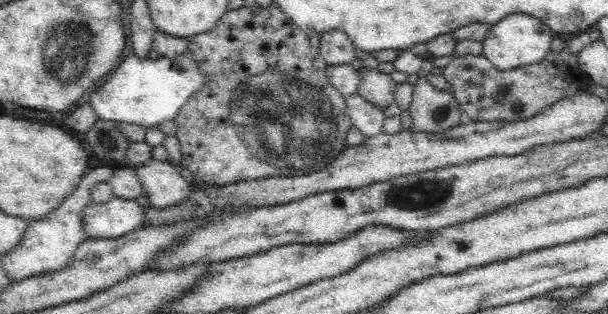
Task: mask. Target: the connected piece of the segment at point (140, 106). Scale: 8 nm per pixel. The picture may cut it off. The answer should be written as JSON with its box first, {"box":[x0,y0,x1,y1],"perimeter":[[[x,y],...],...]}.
{"box":[89,50,210,128],"perimeter":[[[187,50],[175,58],[151,59],[129,55],[124,58],[109,78],[96,86],[89,93],[89,104],[101,120],[119,123],[131,123],[147,128],[157,128],[166,120],[175,120],[180,108],[187,99],[203,85],[208,85],[210,78],[204,78],[192,54]]]}

